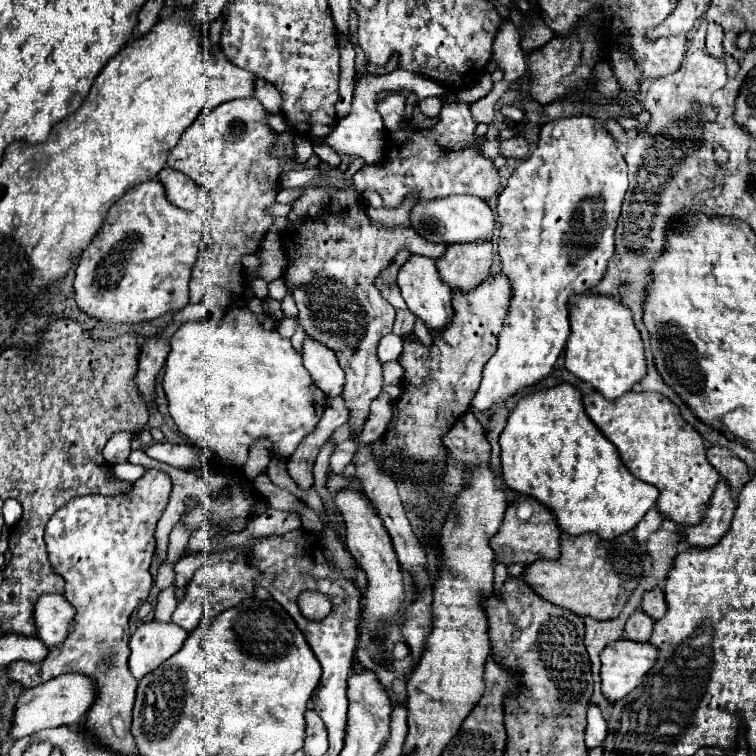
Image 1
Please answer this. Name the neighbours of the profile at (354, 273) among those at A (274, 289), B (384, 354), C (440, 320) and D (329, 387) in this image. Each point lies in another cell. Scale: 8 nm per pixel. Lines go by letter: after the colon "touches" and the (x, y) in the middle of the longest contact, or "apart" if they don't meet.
A: touches (285, 281)
B: touches (377, 347)
C: touches (423, 255)
D: touches (335, 355)

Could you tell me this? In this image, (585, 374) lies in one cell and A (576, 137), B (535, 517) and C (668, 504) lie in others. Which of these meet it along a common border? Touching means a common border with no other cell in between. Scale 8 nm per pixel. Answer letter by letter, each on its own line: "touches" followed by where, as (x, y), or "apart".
A: touches (568, 315)
B: apart
C: touches (611, 399)

